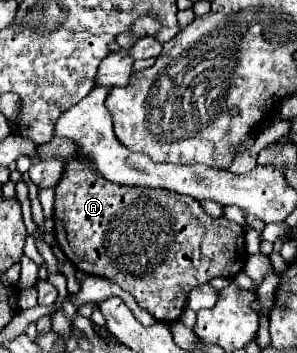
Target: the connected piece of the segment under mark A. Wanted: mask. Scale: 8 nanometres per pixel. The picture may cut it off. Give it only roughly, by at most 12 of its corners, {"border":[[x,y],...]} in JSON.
{"border":[[58,182],[54,236],[80,272],[176,322],[246,262],[246,230],[170,190]]}

